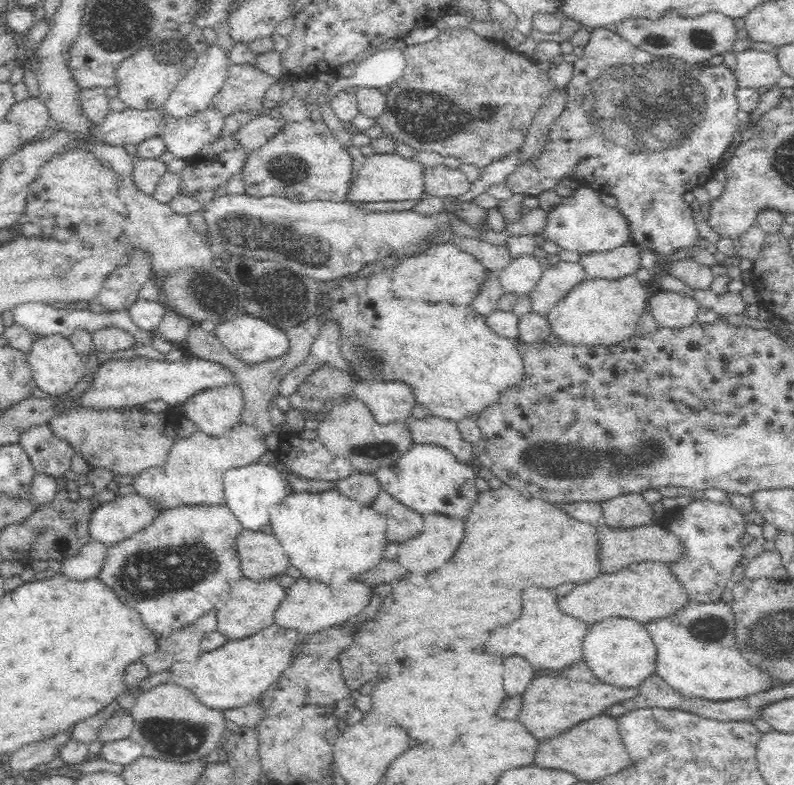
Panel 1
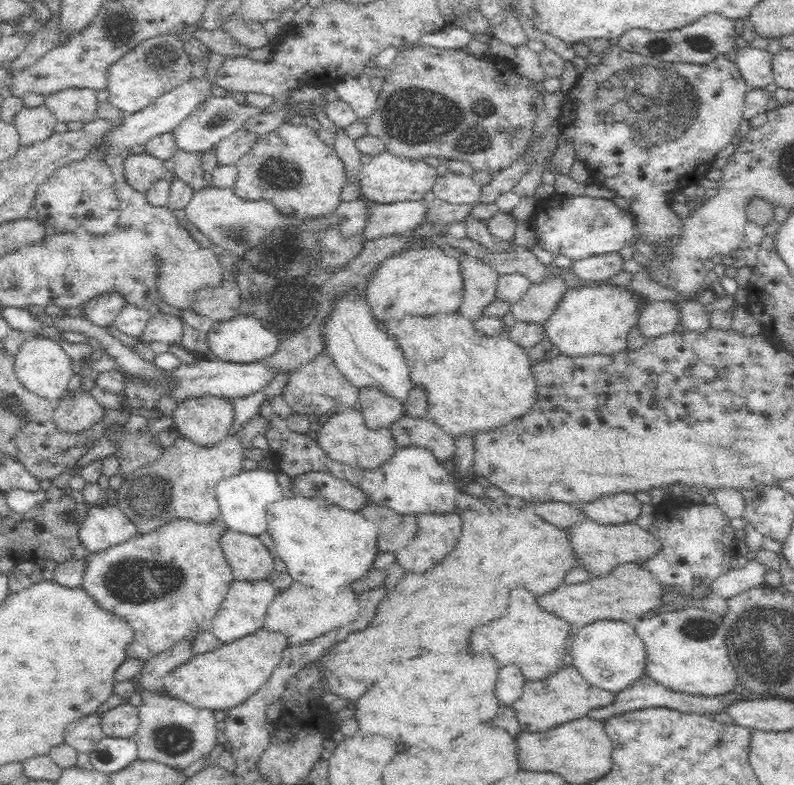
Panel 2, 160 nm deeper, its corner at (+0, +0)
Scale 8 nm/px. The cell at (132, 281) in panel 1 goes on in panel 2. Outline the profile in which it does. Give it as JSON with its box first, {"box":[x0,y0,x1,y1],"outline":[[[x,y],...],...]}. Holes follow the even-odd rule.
{"box":[82,291,126,327],"outline":[[[110,291],[99,294],[82,306],[84,318],[100,327],[108,327],[117,320],[120,310],[126,306],[126,297],[122,291]]]}

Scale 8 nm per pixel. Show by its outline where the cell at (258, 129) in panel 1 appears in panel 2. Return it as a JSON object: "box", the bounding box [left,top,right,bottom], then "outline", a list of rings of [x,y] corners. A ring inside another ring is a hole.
{"box":[214,127,260,165],"outline":[[[244,127],[232,132],[214,146],[217,164],[236,165],[244,154],[248,154],[254,148],[260,136],[258,132],[252,132]]]}

